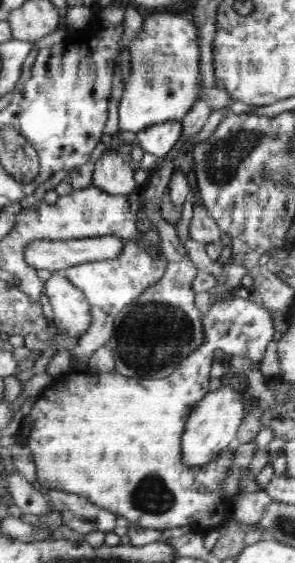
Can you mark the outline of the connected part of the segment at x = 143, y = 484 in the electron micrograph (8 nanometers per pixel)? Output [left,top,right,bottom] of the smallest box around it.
[17,295,275,535]

